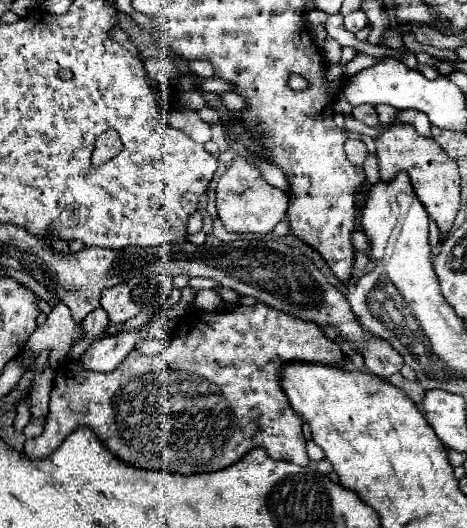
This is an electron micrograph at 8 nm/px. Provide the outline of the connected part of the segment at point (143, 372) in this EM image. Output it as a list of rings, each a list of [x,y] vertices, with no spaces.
[[[266,304],[236,306],[230,312],[194,312],[184,322],[184,328],[156,356],[144,356],[134,350],[130,358],[126,356],[124,362],[108,374],[80,370],[78,362],[66,360],[56,370],[44,434],[26,440],[24,454],[32,460],[48,458],[68,434],[86,426],[118,460],[142,470],[168,474],[216,472],[236,464],[254,448],[264,448],[272,460],[306,466],[310,458],[302,436],[302,418],[292,410],[280,384],[280,368],[288,362],[314,362],[342,368],[346,356],[314,322],[298,320]]]

